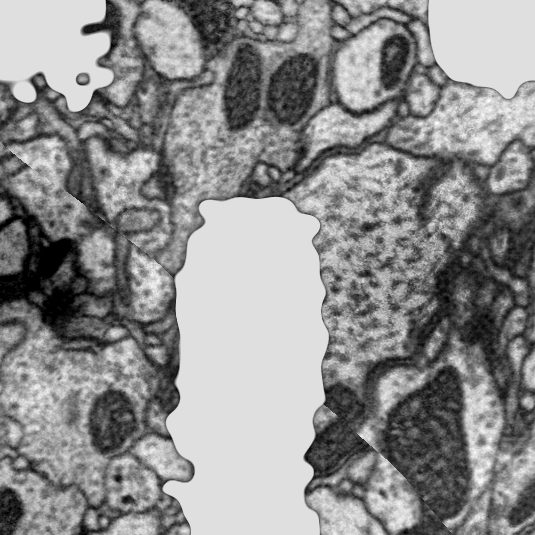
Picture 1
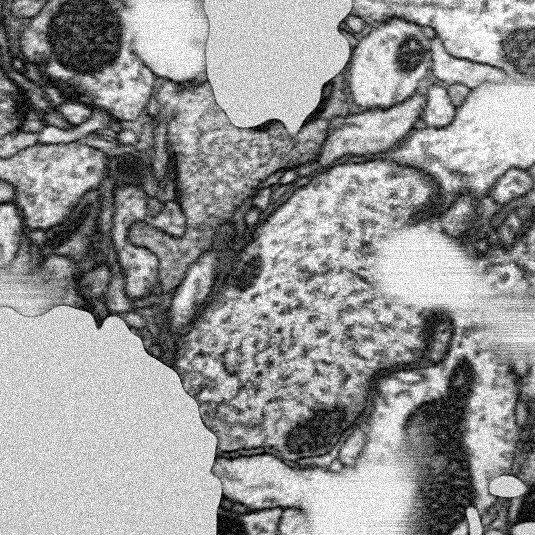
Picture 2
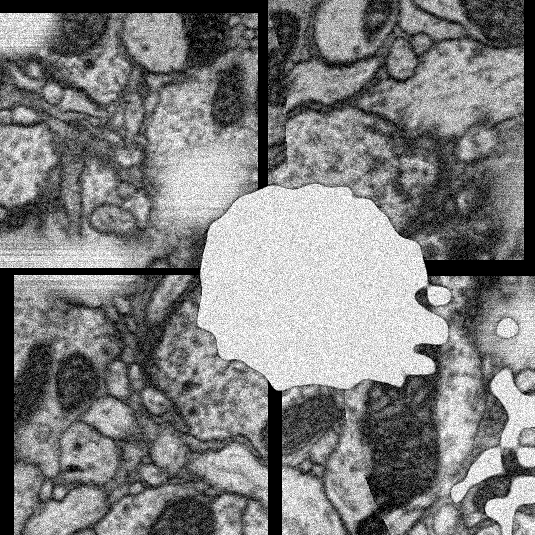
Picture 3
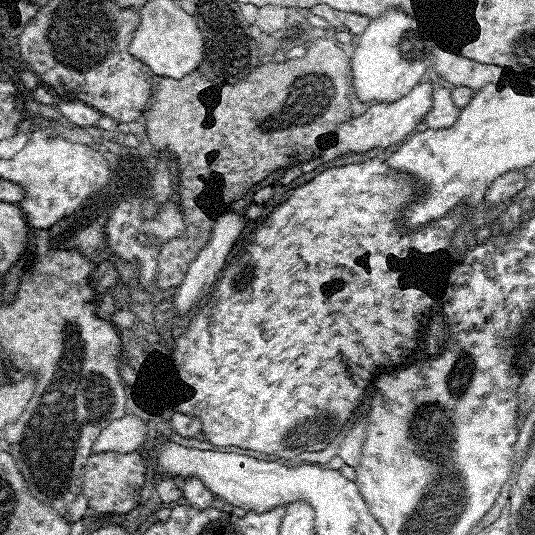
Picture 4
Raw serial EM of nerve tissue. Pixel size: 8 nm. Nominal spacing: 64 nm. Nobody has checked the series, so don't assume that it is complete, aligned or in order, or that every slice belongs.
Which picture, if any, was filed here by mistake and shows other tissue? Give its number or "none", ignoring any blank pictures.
none

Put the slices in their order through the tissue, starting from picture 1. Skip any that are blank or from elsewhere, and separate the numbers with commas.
1, 3, 2, 4

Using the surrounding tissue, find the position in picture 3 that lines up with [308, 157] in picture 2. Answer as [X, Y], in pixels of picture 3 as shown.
[278, 134]

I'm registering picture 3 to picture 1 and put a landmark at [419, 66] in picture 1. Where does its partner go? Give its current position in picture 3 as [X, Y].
[398, 29]

